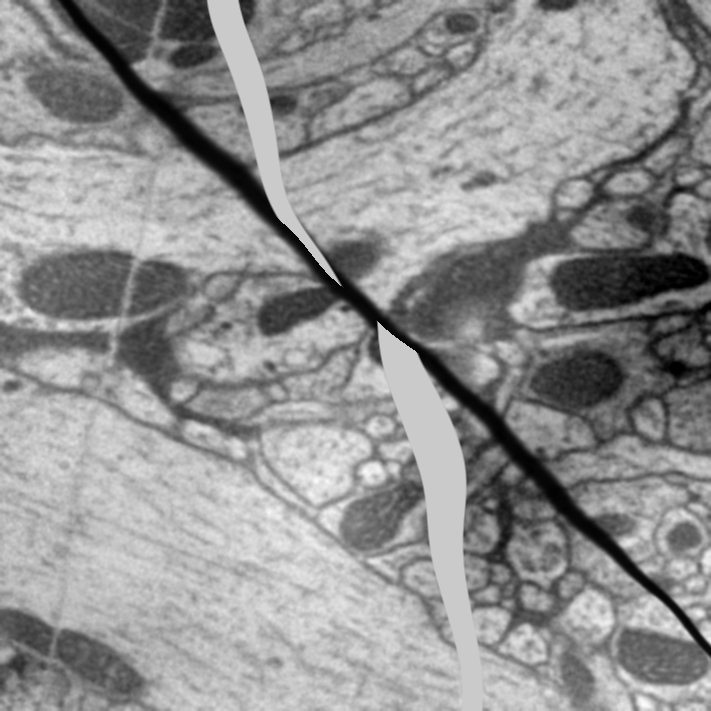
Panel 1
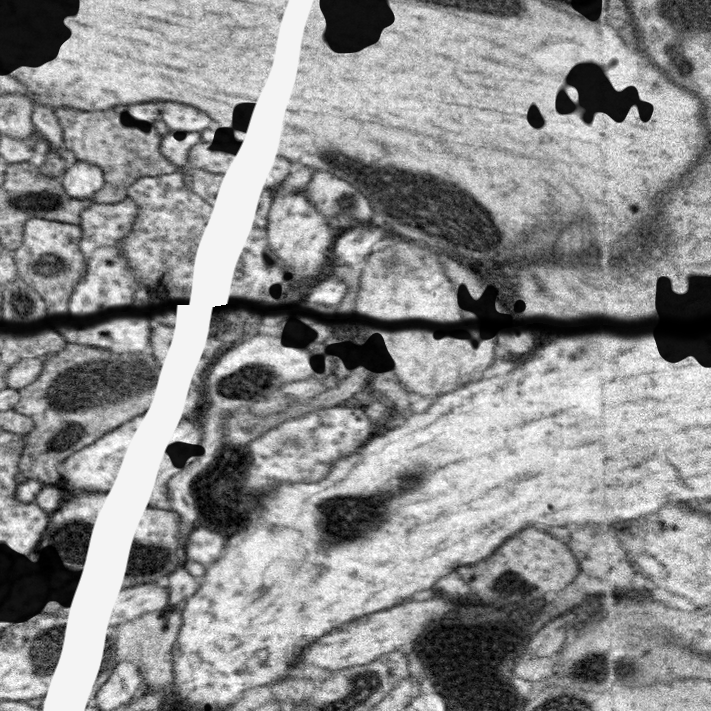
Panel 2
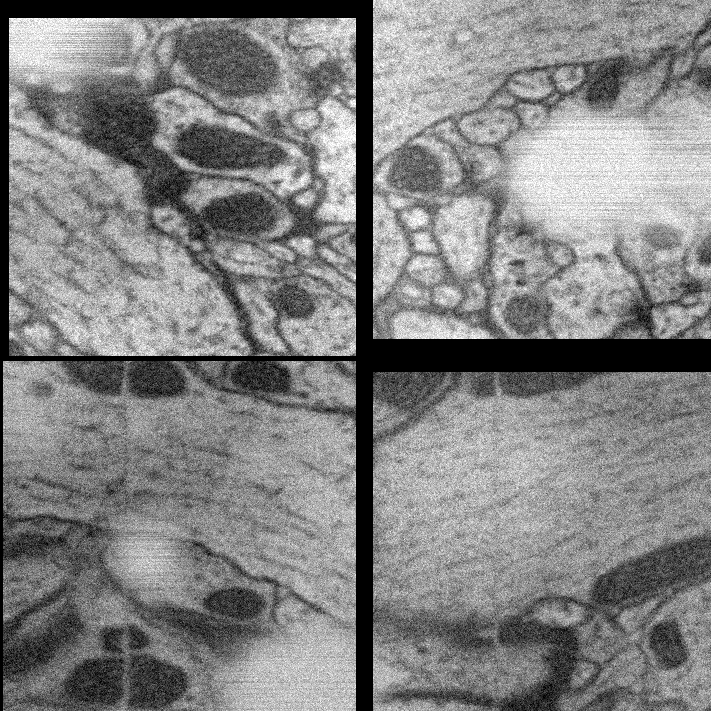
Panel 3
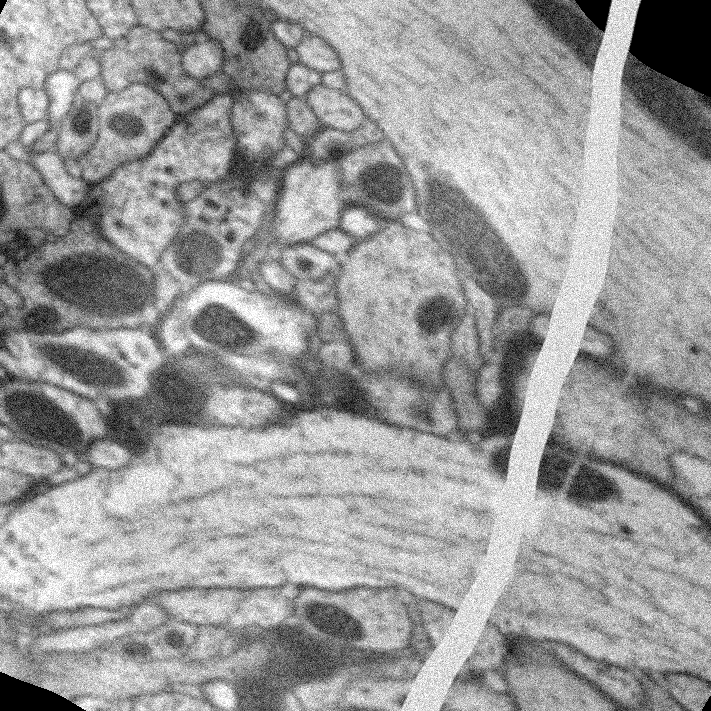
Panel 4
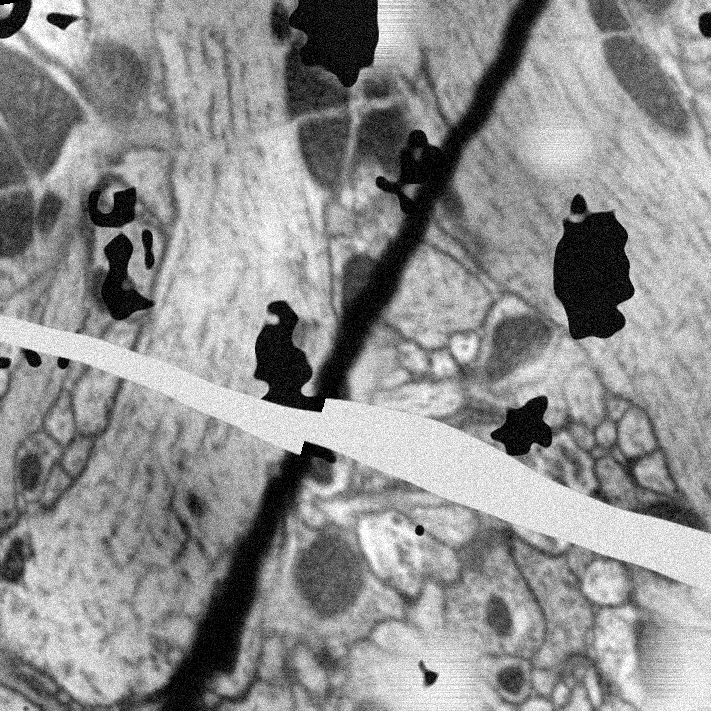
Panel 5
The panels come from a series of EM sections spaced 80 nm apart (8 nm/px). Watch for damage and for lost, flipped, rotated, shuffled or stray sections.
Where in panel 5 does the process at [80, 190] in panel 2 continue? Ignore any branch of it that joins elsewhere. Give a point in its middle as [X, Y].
[605, 584]

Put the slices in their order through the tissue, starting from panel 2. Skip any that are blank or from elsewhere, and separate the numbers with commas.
2, 4, 3, 5, 1

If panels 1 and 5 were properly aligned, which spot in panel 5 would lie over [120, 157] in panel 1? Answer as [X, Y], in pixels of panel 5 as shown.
[187, 111]

